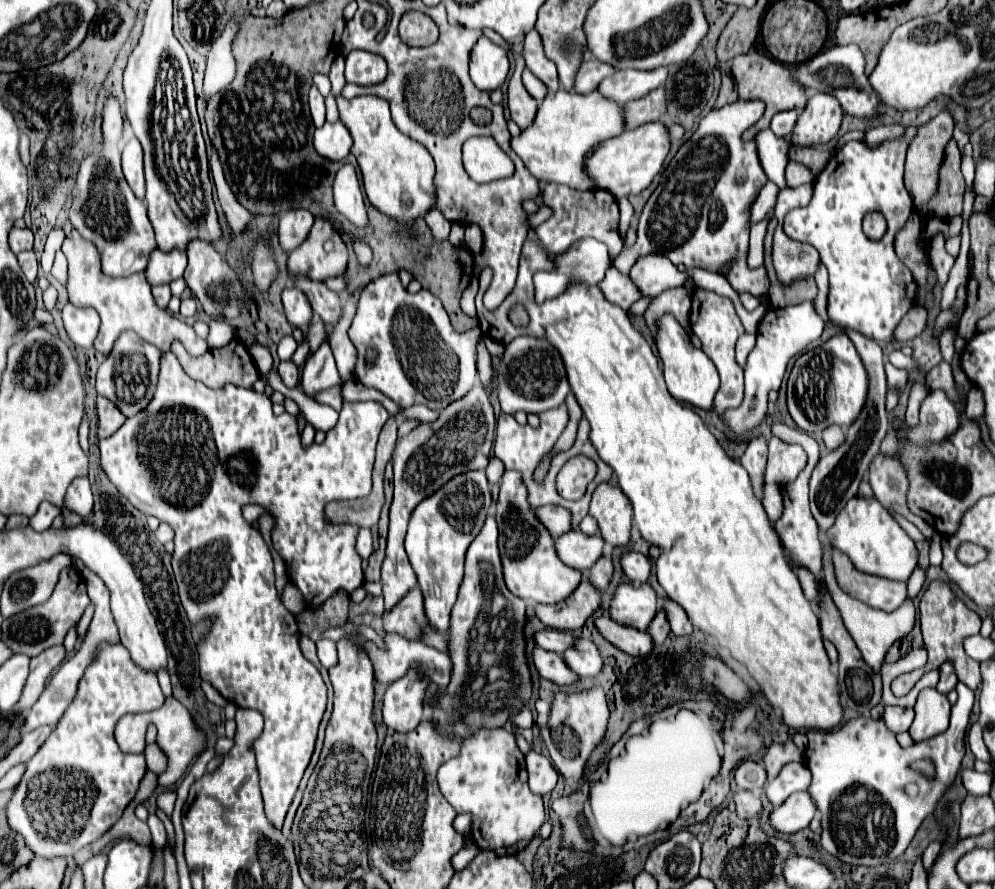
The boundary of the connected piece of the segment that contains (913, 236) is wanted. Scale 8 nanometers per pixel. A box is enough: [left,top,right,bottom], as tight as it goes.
[894,212,929,286]

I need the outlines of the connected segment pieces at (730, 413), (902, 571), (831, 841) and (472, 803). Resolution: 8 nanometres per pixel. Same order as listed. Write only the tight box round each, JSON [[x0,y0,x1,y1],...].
[[723,302,825,436],[827,496,919,582],[805,682,973,866],[437,728,545,850]]

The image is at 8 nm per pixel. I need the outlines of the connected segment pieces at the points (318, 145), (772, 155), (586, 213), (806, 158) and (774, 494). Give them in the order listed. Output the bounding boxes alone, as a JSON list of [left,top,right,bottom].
[[313,122,353,160],[755,128,791,188],[535,184,623,260],[789,148,831,178],[763,484,783,520]]

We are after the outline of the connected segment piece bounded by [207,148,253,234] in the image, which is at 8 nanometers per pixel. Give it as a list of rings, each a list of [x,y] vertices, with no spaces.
[[[207,148],[207,154],[209,154],[209,164],[211,164],[211,172],[213,172],[213,180],[215,180],[215,186],[217,186],[217,194],[219,194],[219,202],[227,214],[227,222],[231,226],[231,230],[235,234],[241,234],[247,224],[253,220],[251,212],[247,208],[243,208],[237,198],[233,196],[231,188],[227,186],[225,178],[223,178],[223,170],[221,170],[221,164],[217,160],[217,154],[213,148]]]

